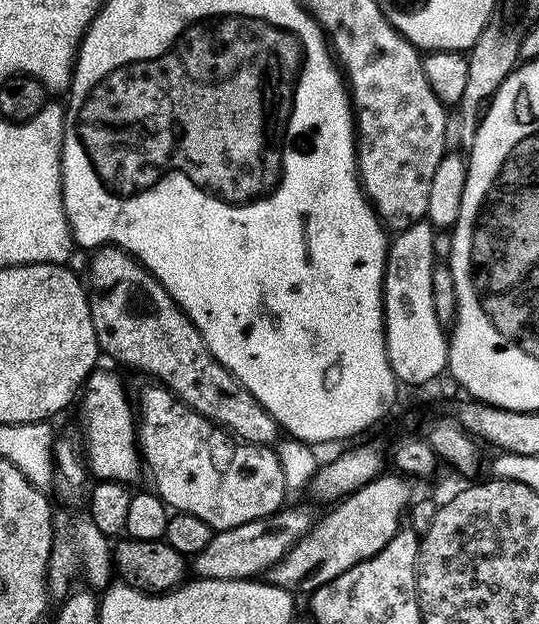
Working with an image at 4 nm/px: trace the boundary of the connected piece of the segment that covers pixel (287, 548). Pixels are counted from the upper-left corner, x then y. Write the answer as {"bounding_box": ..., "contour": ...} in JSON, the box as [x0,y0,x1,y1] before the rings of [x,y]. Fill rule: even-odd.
{"bounding_box":[193,508,313,580],"contour":[[[284,508],[261,520],[249,520],[249,524],[237,524],[237,528],[212,533],[209,544],[193,556],[194,573],[213,580],[258,579],[278,564],[294,548],[297,540],[305,537],[312,525],[313,517],[309,511]]]}

